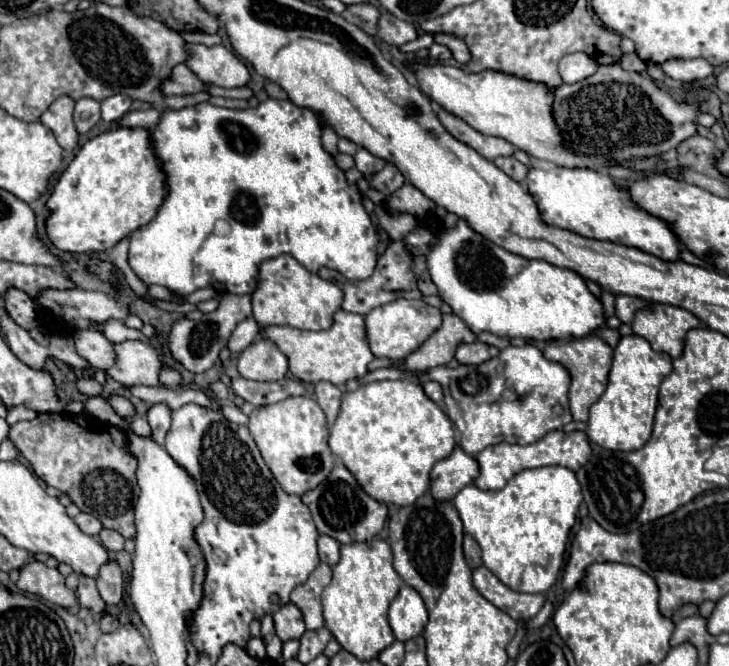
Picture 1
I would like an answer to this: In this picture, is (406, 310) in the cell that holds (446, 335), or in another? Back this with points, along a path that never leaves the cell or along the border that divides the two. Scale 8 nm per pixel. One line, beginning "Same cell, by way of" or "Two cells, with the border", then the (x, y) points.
Two cells, with the border (402, 360), (416, 351), (422, 343), (425, 343), (442, 326), (443, 314)

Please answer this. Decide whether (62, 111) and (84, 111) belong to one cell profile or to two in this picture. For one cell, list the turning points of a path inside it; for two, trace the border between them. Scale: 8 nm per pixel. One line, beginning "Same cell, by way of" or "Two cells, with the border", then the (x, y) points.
Two cells, with the border (75, 102), (73, 118), (76, 129), (78, 130), (79, 134)

